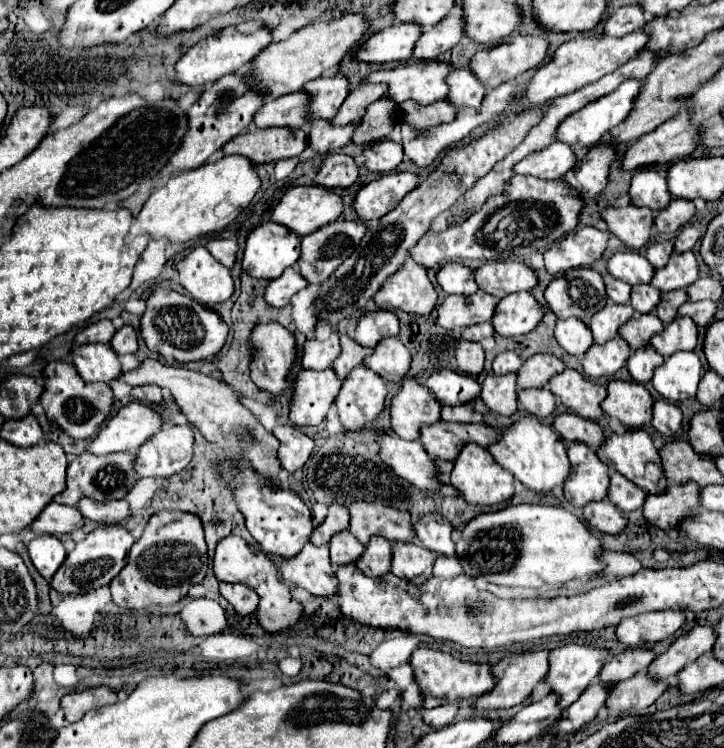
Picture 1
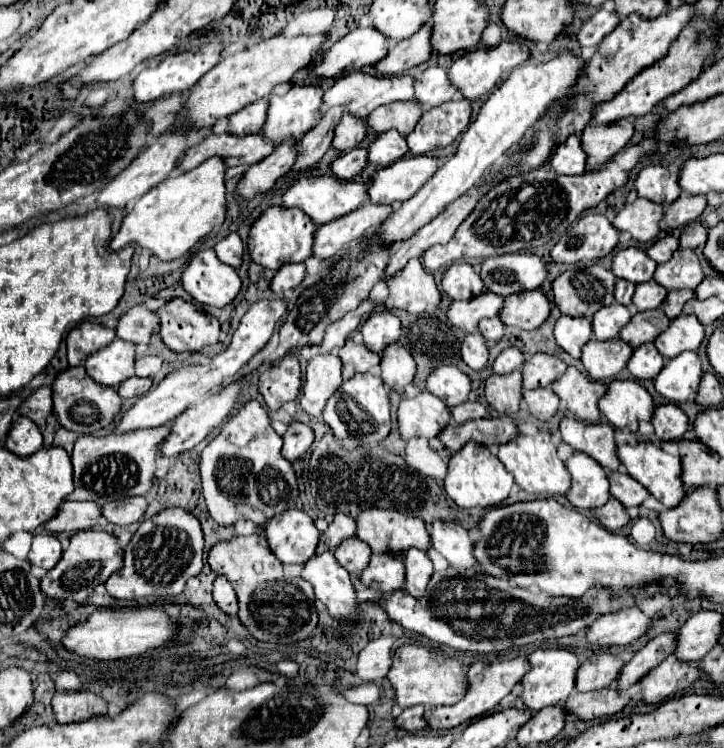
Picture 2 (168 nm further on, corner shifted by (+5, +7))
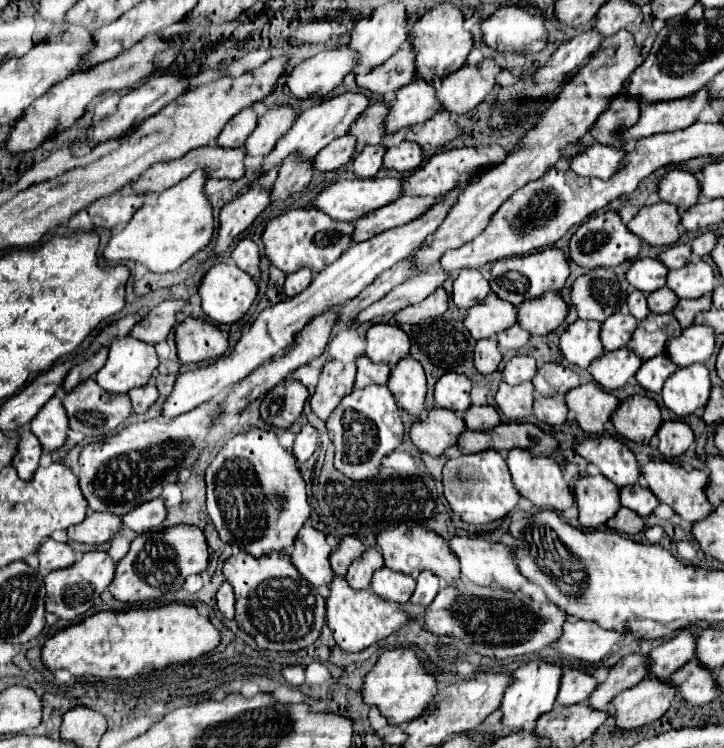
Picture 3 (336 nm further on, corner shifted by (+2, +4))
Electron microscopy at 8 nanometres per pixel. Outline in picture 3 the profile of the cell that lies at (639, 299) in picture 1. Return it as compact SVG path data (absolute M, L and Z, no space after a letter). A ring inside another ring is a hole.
M660 288L658 292L652 292L648 296L648 308L654 314L666 314L672 312L674 306L678 304L678 296L670 288Z

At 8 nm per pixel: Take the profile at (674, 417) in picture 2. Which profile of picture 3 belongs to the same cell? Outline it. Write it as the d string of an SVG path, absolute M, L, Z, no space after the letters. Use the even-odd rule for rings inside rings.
M668 420L658 430L658 452L666 458L676 458L688 450L694 442L694 434L688 424L680 420Z

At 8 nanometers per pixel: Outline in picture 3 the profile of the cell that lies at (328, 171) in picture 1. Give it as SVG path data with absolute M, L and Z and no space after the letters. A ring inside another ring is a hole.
M382 144L376 146L364 146L364 150L352 160L352 170L356 178L374 178L378 170L382 168L386 148Z

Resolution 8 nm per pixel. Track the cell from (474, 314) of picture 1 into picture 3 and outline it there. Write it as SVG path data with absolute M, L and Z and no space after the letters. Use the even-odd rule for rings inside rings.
M490 294L486 300L470 308L464 326L476 340L480 340L480 338L494 338L498 332L508 330L516 322L518 322L518 308Z

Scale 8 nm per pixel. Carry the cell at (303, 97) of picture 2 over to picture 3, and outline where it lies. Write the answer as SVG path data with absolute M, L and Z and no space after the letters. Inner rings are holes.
M280 106L260 116L256 130L250 134L250 138L244 144L246 156L266 156L266 152L274 148L274 144L282 138L282 134L286 134L296 114L298 110L290 106Z

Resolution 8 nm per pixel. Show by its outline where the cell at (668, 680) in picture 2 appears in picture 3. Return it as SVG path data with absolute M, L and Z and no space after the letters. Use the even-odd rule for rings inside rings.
M646 676L634 688L620 692L612 700L612 716L616 718L616 728L634 730L658 720L674 700L674 692L662 684L662 680L650 680Z

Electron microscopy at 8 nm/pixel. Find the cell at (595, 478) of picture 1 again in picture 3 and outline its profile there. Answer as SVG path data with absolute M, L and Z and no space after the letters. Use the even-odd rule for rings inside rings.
M584 476L576 482L576 504L582 528L604 526L620 508L620 494L606 476Z

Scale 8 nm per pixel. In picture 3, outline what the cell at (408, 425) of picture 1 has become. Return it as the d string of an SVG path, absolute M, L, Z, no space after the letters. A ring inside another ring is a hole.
M434 408L428 412L426 420L414 422L410 438L420 452L430 456L442 456L446 448L458 444L458 436L466 430L462 414L446 412L444 408Z

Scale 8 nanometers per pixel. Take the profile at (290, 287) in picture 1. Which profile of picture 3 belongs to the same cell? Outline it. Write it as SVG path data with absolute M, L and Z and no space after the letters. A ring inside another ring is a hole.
M302 268L294 274L288 274L286 284L284 284L284 292L288 298L292 298L292 296L300 294L304 288L308 288L310 282L312 282L312 272L308 268Z

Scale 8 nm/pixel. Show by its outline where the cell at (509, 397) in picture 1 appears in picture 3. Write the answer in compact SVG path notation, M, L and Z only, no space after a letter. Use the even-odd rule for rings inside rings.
M506 382L500 384L496 392L496 404L504 416L510 420L522 420L532 416L532 402L534 402L534 386L532 382L520 386L508 386Z

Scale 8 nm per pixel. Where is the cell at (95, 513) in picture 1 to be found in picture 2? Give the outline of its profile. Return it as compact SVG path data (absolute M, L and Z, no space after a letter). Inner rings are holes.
M131 497L131 499L121 499L121 501L111 501L101 507L103 517L119 527L127 527L135 523L147 509L147 499L145 497Z

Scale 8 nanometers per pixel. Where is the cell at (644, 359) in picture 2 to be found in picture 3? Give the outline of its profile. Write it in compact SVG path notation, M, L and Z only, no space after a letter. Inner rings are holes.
M654 356L654 360L646 360L642 364L642 368L636 372L636 380L640 386L644 386L644 390L650 392L660 392L666 378L670 374L674 374L678 370L678 366L666 356Z

